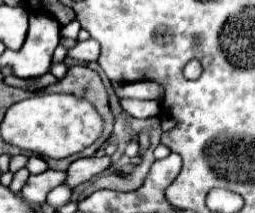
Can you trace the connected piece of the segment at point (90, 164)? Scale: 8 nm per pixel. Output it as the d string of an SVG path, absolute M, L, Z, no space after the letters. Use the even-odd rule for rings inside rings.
M107 155L78 159L69 166L67 170L68 176L64 184L75 188L89 181L93 176L101 173L101 171L105 171L109 165L111 165L111 159L109 159ZM93 171L95 171L95 173L93 173Z

